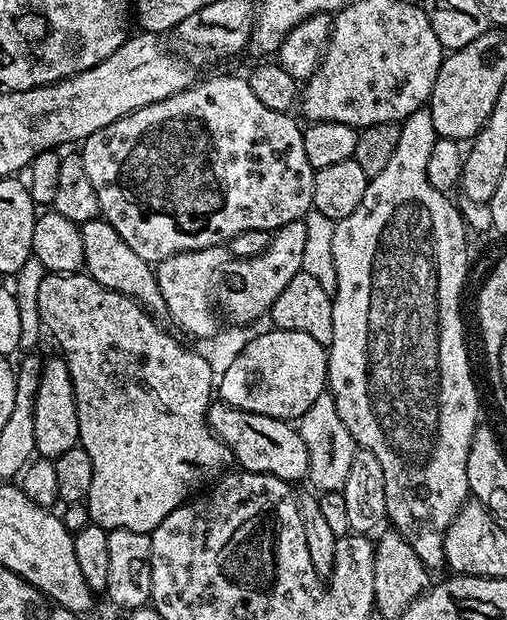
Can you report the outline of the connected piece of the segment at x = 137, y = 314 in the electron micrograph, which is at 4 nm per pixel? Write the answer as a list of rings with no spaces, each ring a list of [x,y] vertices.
[[[84,272],[75,274],[46,273],[43,284],[39,284],[39,316],[42,327],[46,331],[50,330],[54,340],[61,345],[62,351],[60,350],[60,353],[71,372],[71,384],[75,388],[75,408],[79,416],[79,444],[85,449],[87,456],[91,456],[91,468],[93,469],[91,492],[87,499],[90,523],[101,526],[107,531],[130,530],[131,532],[149,534],[159,524],[163,524],[163,520],[167,520],[167,516],[171,516],[171,512],[178,510],[194,495],[204,491],[210,484],[216,483],[226,473],[227,451],[225,445],[209,429],[209,407],[215,394],[215,370],[213,374],[212,364],[203,355],[196,354],[193,350],[183,350],[179,343],[157,327],[158,319],[146,312],[133,298],[103,288],[103,284],[99,284]]]

